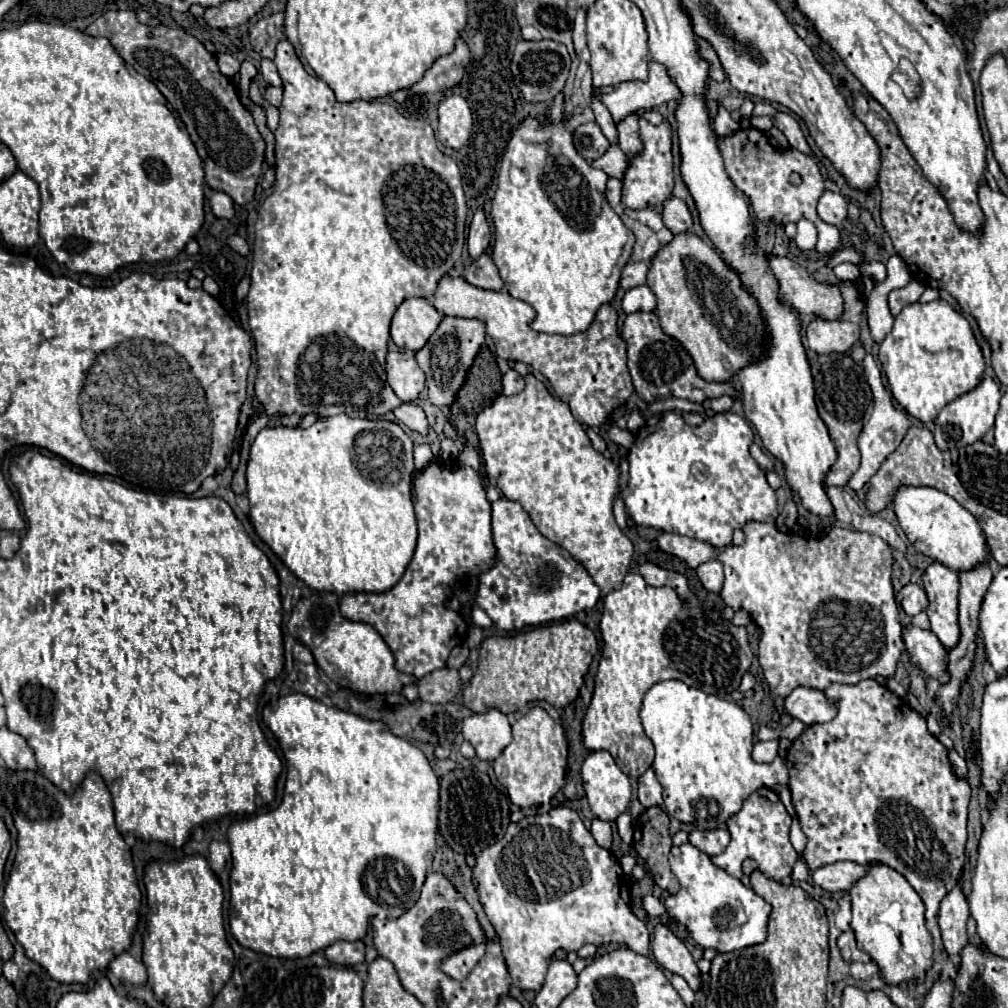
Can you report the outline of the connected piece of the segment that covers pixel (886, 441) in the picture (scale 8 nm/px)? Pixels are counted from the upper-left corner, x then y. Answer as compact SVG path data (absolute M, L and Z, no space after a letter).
M866 355L864 361L862 361L862 367L866 371L866 379L868 379L868 385L872 387L872 393L874 393L874 411L872 411L872 417L870 421L864 425L862 433L860 433L860 439L858 439L858 447L860 447L860 453L862 453L862 463L860 463L860 469L852 475L852 481L848 483L850 489L858 491L864 487L864 483L870 481L870 477L878 471L878 467L882 465L882 461L900 445L902 437L906 435L908 427L910 427L910 421L908 421L908 415L902 411L902 409L896 409L892 405L892 397L890 393L884 389L884 383L882 383L882 377L880 377L880 369L874 361L872 355Z

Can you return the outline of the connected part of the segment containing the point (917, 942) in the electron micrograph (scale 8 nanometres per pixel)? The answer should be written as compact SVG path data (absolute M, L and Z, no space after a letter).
M872 865L850 889L852 931L862 951L868 951L886 983L922 983L932 967L932 935L924 925L924 903L912 885L886 865Z

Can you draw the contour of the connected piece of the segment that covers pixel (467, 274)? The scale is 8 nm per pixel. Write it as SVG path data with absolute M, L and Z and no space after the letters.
M482 253L478 259L470 261L470 263L464 267L464 279L466 279L470 285L480 287L480 289L502 291L502 287L504 287L504 281L500 279L494 261L492 261L486 253Z

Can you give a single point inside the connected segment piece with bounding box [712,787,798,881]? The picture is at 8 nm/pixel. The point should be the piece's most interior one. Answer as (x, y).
(760, 830)

